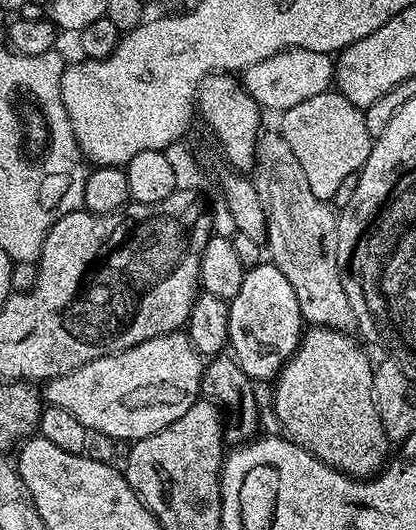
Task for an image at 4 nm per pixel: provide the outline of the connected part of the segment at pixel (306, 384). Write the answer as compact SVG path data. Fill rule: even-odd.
M312 327L311 329L305 330L300 336L300 344L296 346L296 352L292 354L291 359L288 360L288 364L281 369L279 375L277 375L274 380L274 386L272 388L273 409L280 422L280 431L283 432L292 443L298 444L302 449L306 449L314 457L318 457L318 461L330 465L335 471L340 471L344 475L371 477L389 462L390 451L388 455L388 446L390 446L390 440L387 433L382 429L382 421L378 417L378 409L376 408L374 397L372 396L373 360L368 360L367 353L351 339L352 337L351 334L335 331L333 327Z

